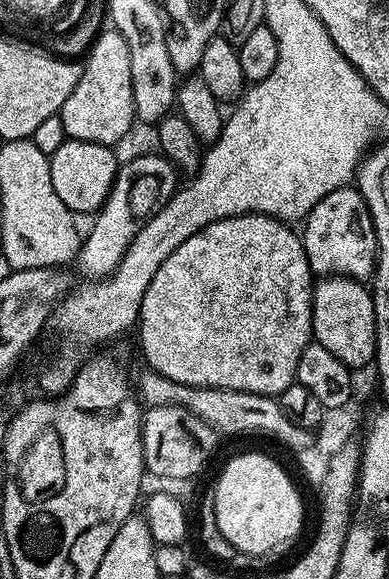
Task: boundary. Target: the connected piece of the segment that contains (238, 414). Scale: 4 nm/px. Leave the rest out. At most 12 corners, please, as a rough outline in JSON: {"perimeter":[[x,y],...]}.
{"perimeter":[[146,370],[147,405],[189,408],[226,436],[275,436],[292,450],[316,438],[272,396],[187,388]]}

